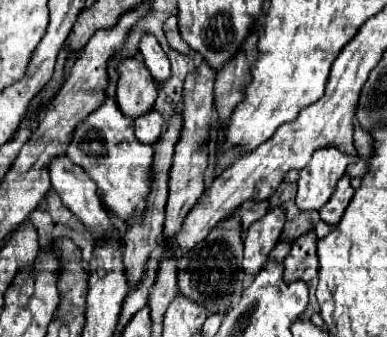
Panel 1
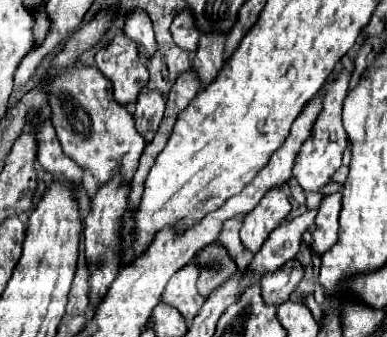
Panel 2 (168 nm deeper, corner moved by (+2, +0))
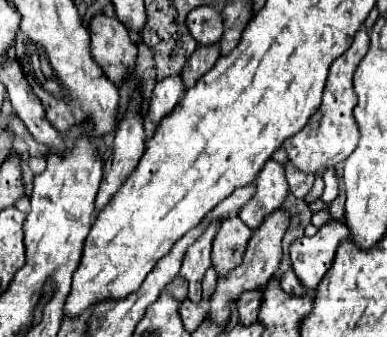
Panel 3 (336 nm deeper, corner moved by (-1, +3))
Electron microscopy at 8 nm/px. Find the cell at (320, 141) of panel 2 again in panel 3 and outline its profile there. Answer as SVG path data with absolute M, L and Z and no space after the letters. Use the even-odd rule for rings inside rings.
M362 25L360 31L354 35L354 41L352 41L350 49L346 53L342 53L330 65L330 75L328 75L328 81L326 81L324 101L322 101L320 109L316 111L316 115L312 115L312 119L308 121L308 125L300 133L296 133L292 139L288 139L284 143L288 159L300 171L320 173L328 167L336 167L338 163L342 163L354 151L354 147L358 143L358 127L356 127L356 119L352 115L352 111L356 107L356 93L354 93L352 77L354 77L354 71L356 71L358 63L366 55L368 45L370 45L368 29Z

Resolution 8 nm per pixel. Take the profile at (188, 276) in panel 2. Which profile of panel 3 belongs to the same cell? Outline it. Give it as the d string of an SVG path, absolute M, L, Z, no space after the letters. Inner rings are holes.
M212 223L206 227L206 231L188 247L184 259L182 259L182 269L180 275L188 281L188 299L192 303L200 303L202 301L202 277L206 273L206 269L210 267L210 245L212 239L216 235L218 223Z

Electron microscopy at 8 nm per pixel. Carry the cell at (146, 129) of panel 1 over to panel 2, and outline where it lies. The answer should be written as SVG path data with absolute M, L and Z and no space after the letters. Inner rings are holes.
M143 90L139 100L135 102L135 124L137 132L145 138L145 142L151 142L161 118L165 112L165 96L159 90Z

